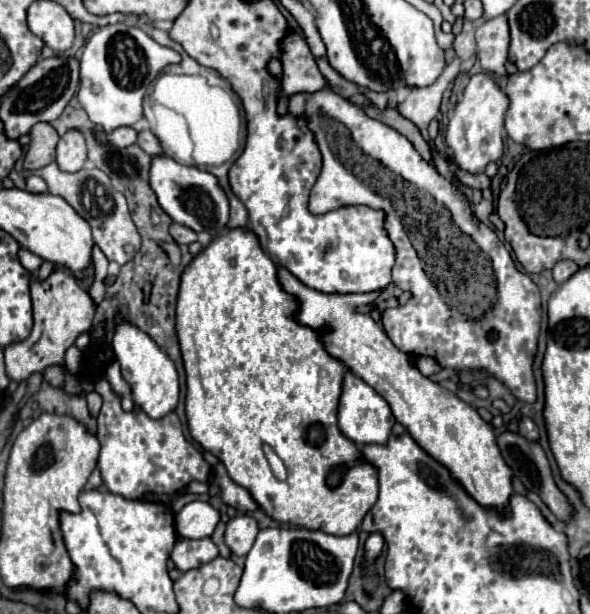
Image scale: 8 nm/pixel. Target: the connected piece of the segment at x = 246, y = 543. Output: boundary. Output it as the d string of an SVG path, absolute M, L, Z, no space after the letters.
M238 515L226 523L224 543L230 547L232 555L246 555L256 539L258 525L248 515Z

